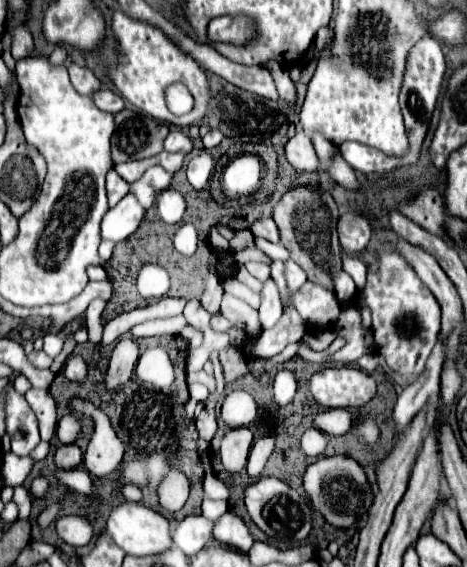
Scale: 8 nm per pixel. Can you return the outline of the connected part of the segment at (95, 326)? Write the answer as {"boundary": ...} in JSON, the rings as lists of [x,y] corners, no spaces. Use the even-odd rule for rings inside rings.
{"boundary":[[[93,300],[85,312],[87,318],[87,330],[89,330],[89,340],[91,342],[101,342],[101,332],[103,332],[103,324],[101,324],[101,314],[105,308],[105,300]]]}

